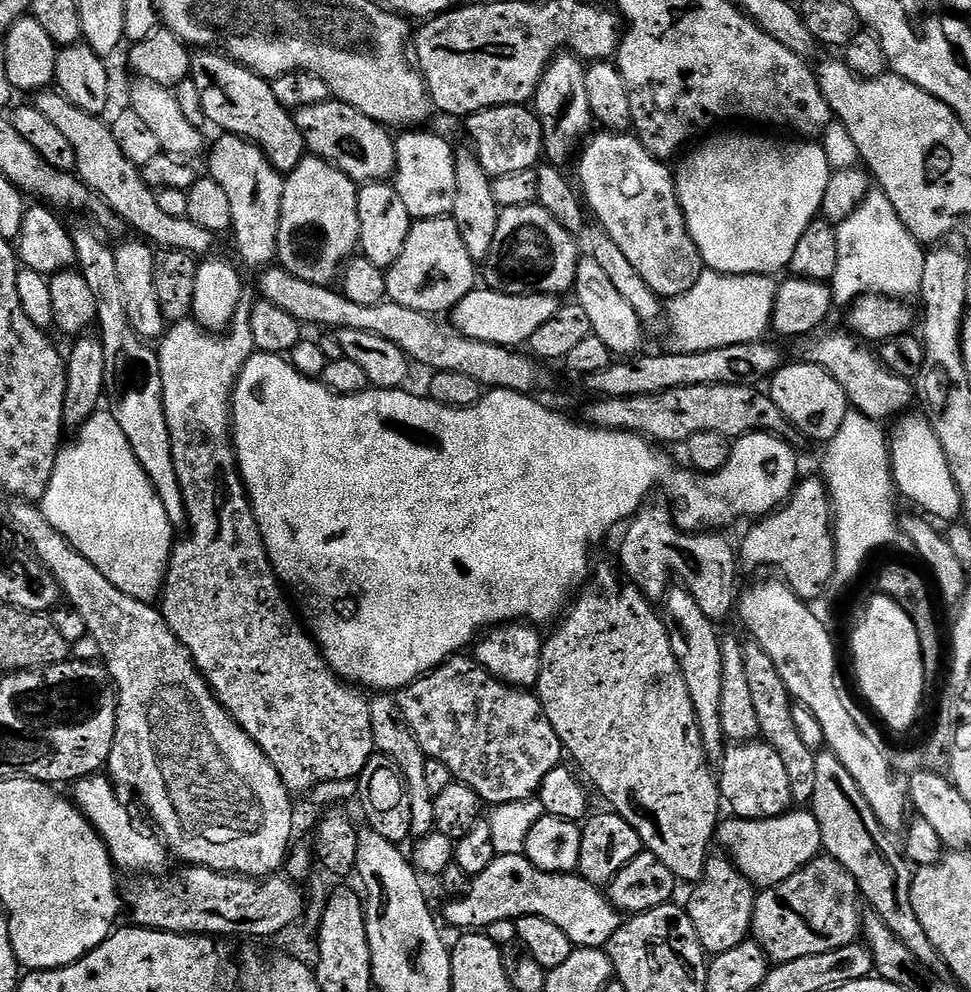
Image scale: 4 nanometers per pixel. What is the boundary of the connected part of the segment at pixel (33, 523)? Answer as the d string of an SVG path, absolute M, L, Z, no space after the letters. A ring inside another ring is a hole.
M16 502L13 504L16 505L13 506L12 512L10 511L12 527L23 539L25 536L29 540L27 543L30 545L31 551L39 558L41 564L51 572L53 578L58 581L61 593L66 597L67 603L82 614L88 627L88 636L100 647L100 652L104 655L102 657L103 663L106 665L108 673L111 674L112 681L116 683L116 694L120 697L120 701L116 715L114 746L110 750L110 758L106 765L107 775L117 785L129 784L140 795L141 802L152 811L152 820L160 827L161 833L159 832L159 835L169 853L175 859L177 856L178 859L184 860L180 862L185 865L209 868L219 872L235 872L238 876L259 876L261 878L279 873L285 867L289 851L294 844L294 839L292 840L292 800L294 800L294 796L284 785L278 770L270 762L270 758L262 752L258 742L254 742L254 738L250 738L250 734L246 734L246 730L220 704L220 699L212 692L211 686L205 682L202 673L196 669L192 655L180 645L180 639L172 633L170 626L164 621L159 607L153 606L146 600L130 598L130 594L122 594L122 590L118 590L118 586L111 584L84 555L78 550L74 550L74 546L67 538L58 534L58 530L54 530L50 526L50 522L44 517L43 511L35 503Z

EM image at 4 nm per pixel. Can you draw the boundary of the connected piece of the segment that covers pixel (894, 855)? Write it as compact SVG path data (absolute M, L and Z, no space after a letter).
M821 750L816 753L814 762L814 794L810 801L810 811L816 817L822 830L823 851L833 856L860 887L861 897L873 913L879 916L903 944L918 958L918 962L930 971L940 974L945 971L944 960L934 950L934 942L926 935L918 914L914 914L914 902L910 902L913 869L903 851L895 844L893 833L884 829L882 822L870 810L866 794L858 790L850 770L832 752Z

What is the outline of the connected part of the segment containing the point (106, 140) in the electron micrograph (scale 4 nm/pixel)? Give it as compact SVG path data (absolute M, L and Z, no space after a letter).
M56 90L35 93L34 103L36 109L60 133L66 134L70 141L76 159L75 175L79 176L99 199L101 196L112 207L113 212L136 231L133 233L137 237L161 249L182 250L197 258L208 258L215 253L212 251L216 248L217 233L206 230L206 226L198 226L198 222L188 219L187 216L173 218L171 214L164 213L158 206L156 192L144 180L143 171L137 168L134 162L130 162L126 154L122 154L118 142L114 142L111 127L101 117L86 114L86 110L78 110L74 102L70 102Z

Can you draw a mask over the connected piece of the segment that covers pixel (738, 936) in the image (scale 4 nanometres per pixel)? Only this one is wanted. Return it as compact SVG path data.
M709 855L704 863L704 872L695 881L692 897L686 903L690 922L694 922L694 931L698 933L698 942L702 942L705 953L717 956L726 950L734 950L743 940L749 939L754 918L754 906L758 889L744 877L727 855Z

